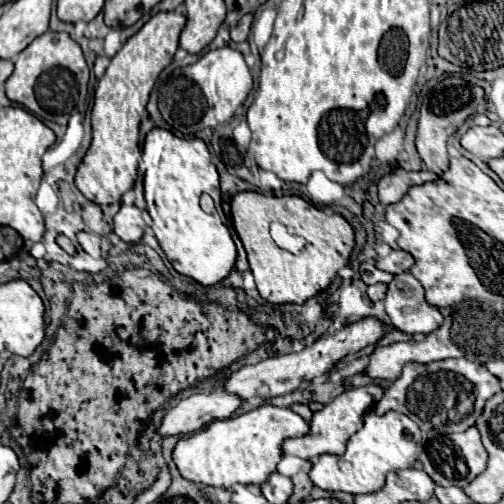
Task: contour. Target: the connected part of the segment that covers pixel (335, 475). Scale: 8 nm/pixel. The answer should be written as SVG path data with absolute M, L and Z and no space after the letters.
M368 412L364 418L364 426L350 436L344 454L322 454L311 460L310 480L330 492L350 492L350 494L368 494L376 492L384 486L384 478L388 472L412 468L420 454L420 428L408 416L400 412L386 412L384 416L376 416Z

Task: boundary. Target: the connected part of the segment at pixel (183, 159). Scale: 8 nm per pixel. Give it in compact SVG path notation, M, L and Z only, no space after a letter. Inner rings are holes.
M152 128L142 146L140 172L144 174L146 209L154 220L152 230L176 272L204 286L212 286L226 278L236 262L236 246L222 208L218 172L206 144L198 138L178 138L168 130ZM204 192L214 198L214 214L206 214L200 208L200 196Z

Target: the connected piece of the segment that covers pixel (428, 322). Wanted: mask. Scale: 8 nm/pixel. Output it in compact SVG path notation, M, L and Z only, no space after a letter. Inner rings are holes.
M410 272L394 276L384 304L392 324L406 334L430 334L444 320L440 310L424 300L424 286Z

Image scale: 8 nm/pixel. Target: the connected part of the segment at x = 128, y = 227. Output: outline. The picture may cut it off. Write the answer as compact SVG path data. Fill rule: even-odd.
M124 206L118 210L114 216L114 232L124 240L124 242L140 242L144 234L144 220L142 212L136 206Z

